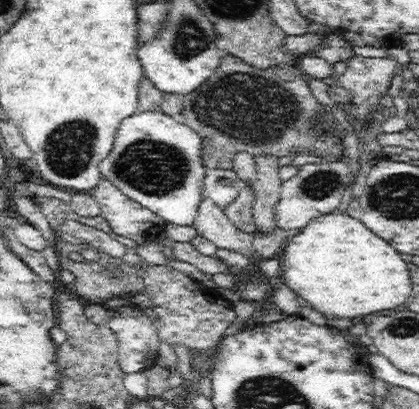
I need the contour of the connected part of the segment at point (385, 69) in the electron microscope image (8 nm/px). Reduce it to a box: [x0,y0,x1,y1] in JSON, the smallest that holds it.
[339,56,399,119]

